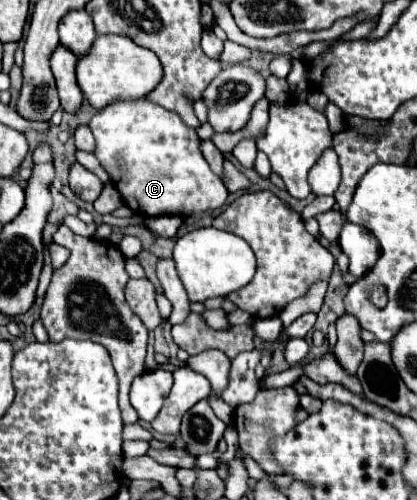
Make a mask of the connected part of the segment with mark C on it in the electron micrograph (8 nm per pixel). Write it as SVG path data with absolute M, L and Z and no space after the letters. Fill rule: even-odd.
M130 99L130 101L118 101L110 107L100 109L92 121L90 129L96 139L96 151L94 155L100 159L104 169L108 171L110 179L114 181L116 189L120 191L124 203L142 217L156 217L166 213L178 213L178 215L194 215L208 209L218 209L224 205L228 191L218 175L210 171L210 165L202 159L200 153L200 139L194 129L186 127L178 115L168 113L166 109L146 101L146 99Z

